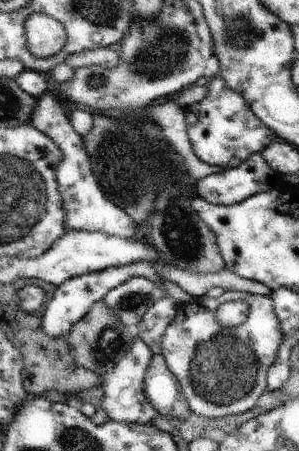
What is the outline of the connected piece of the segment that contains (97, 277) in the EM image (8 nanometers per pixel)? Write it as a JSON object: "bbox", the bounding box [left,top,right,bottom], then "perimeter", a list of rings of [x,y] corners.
{"bbox":[41,261,164,339],"perimeter":[[[138,261],[118,267],[108,267],[107,269],[71,278],[63,282],[60,286],[57,286],[52,300],[48,302],[45,308],[41,329],[51,339],[58,337],[66,338],[71,328],[88,314],[88,311],[93,307],[95,302],[104,299],[108,292],[132,277],[148,278],[156,286],[164,288],[160,278],[158,278],[156,267],[150,261]]]}

